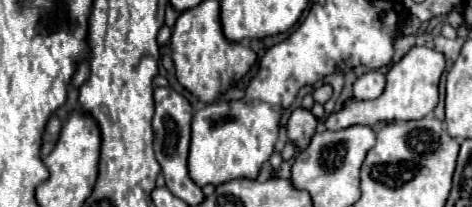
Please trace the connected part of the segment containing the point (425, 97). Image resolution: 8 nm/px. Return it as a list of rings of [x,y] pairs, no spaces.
[[[413,47],[399,63],[395,63],[387,73],[387,87],[381,97],[375,101],[357,101],[353,99],[339,113],[329,115],[325,127],[331,131],[347,129],[351,125],[375,125],[383,121],[413,121],[423,119],[433,113],[439,103],[439,79],[445,71],[443,53],[429,47]]]

